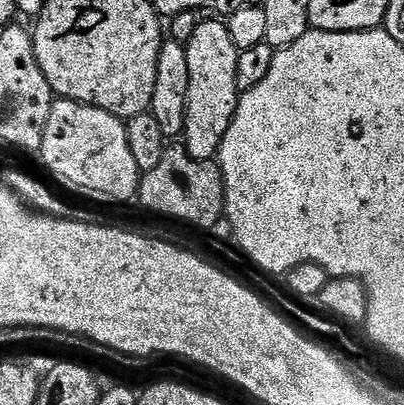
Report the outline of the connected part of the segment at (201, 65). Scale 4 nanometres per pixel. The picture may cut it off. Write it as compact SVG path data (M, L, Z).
M199 21L190 42L185 43L188 52L188 104L186 105L186 129L184 149L192 160L213 162L224 140L224 132L232 124L232 116L238 107L240 91L236 84L236 60L238 49L232 44L226 22Z

